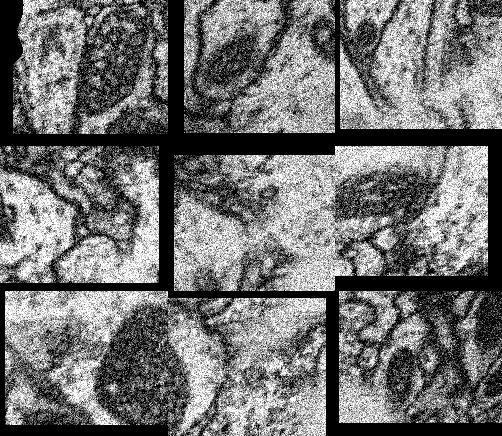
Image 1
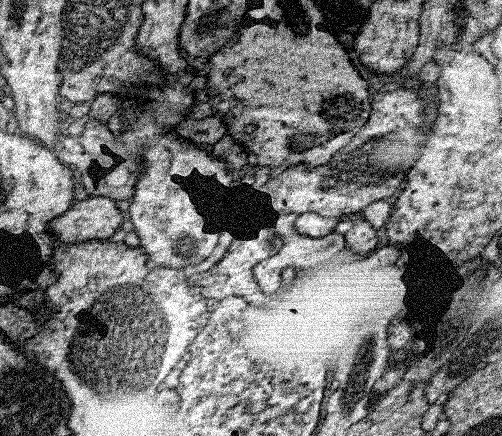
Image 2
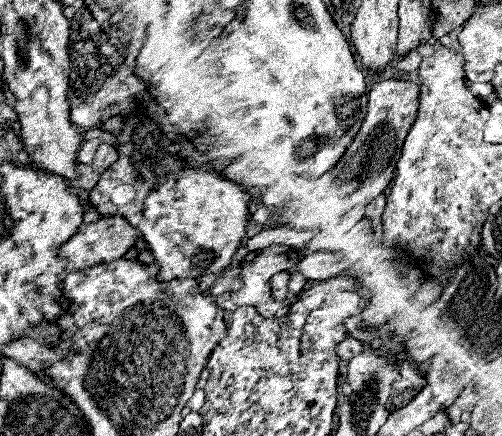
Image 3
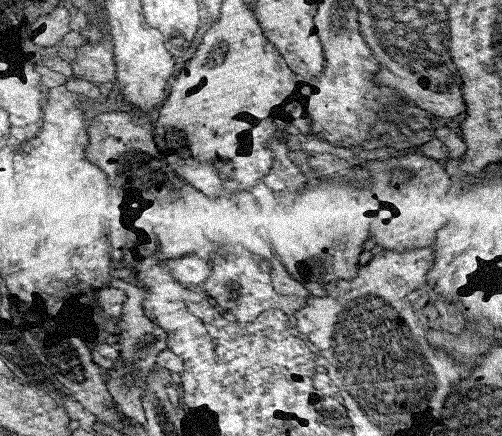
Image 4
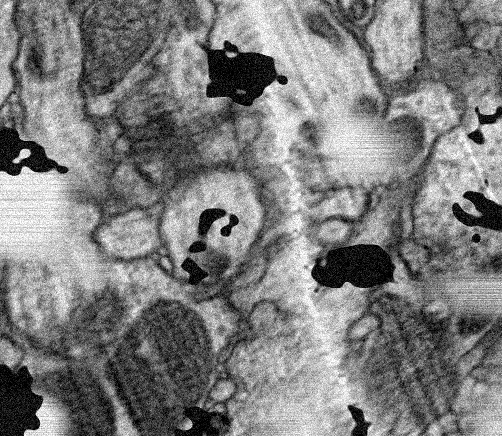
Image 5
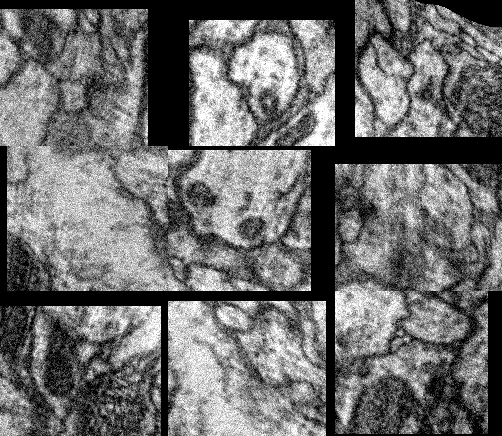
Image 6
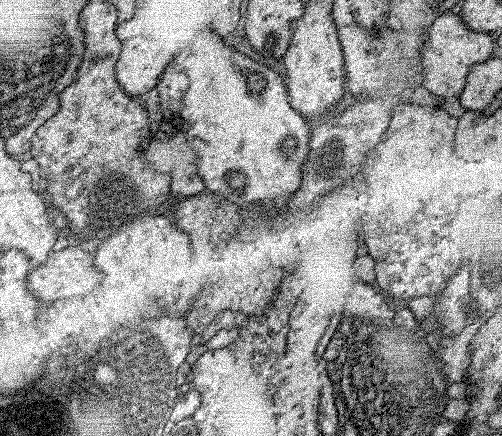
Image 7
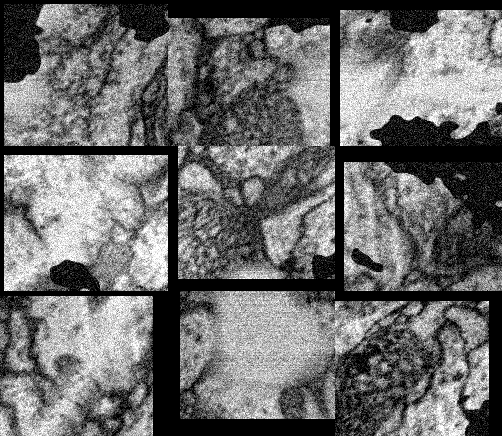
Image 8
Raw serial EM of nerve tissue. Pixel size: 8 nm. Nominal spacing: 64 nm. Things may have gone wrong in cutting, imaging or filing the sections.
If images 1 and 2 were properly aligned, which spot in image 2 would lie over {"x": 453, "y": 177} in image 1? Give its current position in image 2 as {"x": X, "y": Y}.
{"x": 438, "y": 147}

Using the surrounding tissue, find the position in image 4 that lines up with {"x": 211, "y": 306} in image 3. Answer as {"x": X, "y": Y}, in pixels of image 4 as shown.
{"x": 310, "y": 309}

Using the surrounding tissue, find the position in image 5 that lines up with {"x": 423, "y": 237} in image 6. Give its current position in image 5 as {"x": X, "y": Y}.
{"x": 169, "y": 133}

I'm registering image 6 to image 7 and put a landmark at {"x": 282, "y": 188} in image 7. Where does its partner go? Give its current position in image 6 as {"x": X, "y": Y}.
{"x": 203, "y": 234}

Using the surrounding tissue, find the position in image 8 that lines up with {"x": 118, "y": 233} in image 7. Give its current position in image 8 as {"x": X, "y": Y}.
{"x": 468, "y": 271}

